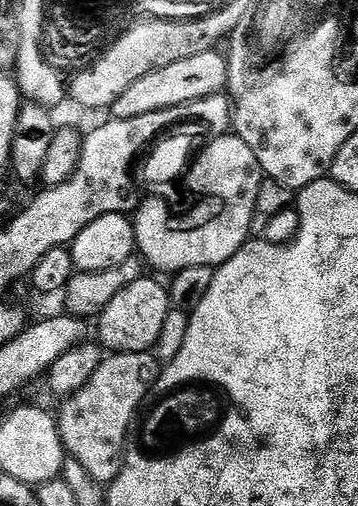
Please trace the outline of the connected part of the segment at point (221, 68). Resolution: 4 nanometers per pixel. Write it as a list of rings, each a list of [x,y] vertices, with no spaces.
[[[217,49],[200,52],[188,60],[176,60],[164,68],[140,76],[108,107],[109,113],[120,120],[132,120],[132,116],[148,116],[148,112],[160,112],[173,106],[183,106],[189,102],[199,102],[202,98],[211,98],[213,94],[222,94],[226,90],[226,60]]]

